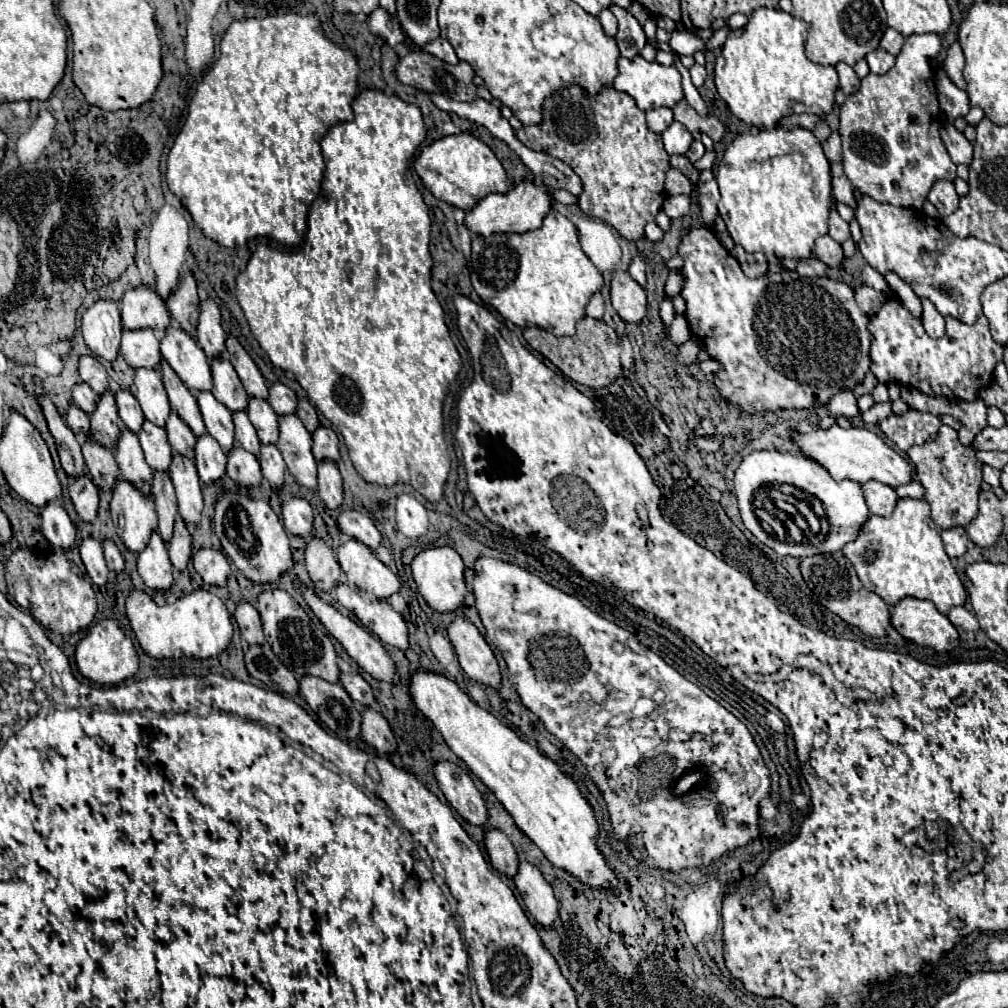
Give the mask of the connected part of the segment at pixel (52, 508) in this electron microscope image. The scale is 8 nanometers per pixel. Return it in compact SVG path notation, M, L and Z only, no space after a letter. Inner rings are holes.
M57 500L45 506L41 520L43 520L41 532L55 548L71 550L75 546L75 526L67 516L65 508Z

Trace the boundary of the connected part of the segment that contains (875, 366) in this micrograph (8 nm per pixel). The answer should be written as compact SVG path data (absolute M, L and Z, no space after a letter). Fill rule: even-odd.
M889 298L883 308L871 316L871 372L879 382L897 382L911 386L927 396L961 398L967 402L977 400L979 388L993 380L993 370L1003 360L1003 346L989 334L989 322L981 314L975 324L961 324L959 320L945 318L947 334L943 338L929 338L923 324L897 298Z

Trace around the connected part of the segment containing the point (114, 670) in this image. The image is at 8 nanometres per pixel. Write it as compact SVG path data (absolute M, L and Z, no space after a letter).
M101 620L89 628L87 636L75 648L75 666L79 674L97 684L119 684L131 678L139 668L139 658L131 638L123 634L117 620Z

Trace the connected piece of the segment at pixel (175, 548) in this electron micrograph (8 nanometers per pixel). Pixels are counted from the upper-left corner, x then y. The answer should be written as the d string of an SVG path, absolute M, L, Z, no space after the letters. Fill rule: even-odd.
M177 518L175 532L169 542L169 558L171 558L173 568L179 572L187 568L189 558L191 558L191 536L189 536L189 530L181 518Z

